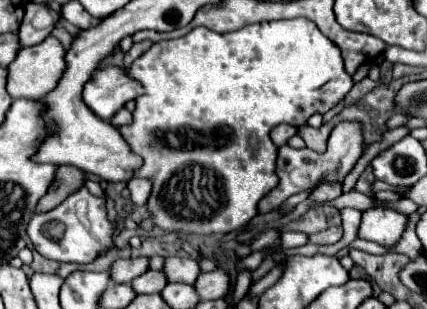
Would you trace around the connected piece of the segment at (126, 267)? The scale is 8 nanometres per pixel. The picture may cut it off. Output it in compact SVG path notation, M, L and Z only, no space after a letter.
M140 256L140 258L128 258L128 260L116 260L110 268L110 276L114 282L132 282L136 276L148 272L150 258Z

